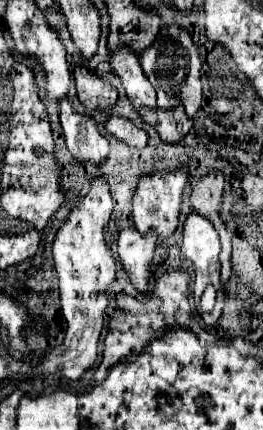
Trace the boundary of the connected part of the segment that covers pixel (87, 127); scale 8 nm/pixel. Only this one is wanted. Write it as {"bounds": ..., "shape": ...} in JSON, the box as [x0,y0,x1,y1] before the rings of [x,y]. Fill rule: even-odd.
{"bounds":[61,100,109,166],"shape":[[[63,100],[61,106],[61,126],[67,148],[79,164],[101,166],[109,156],[107,134],[99,130],[91,116],[81,116],[73,112],[71,102]]]}

